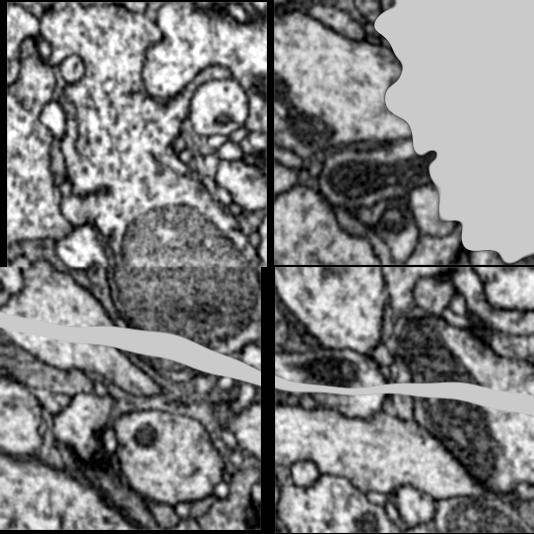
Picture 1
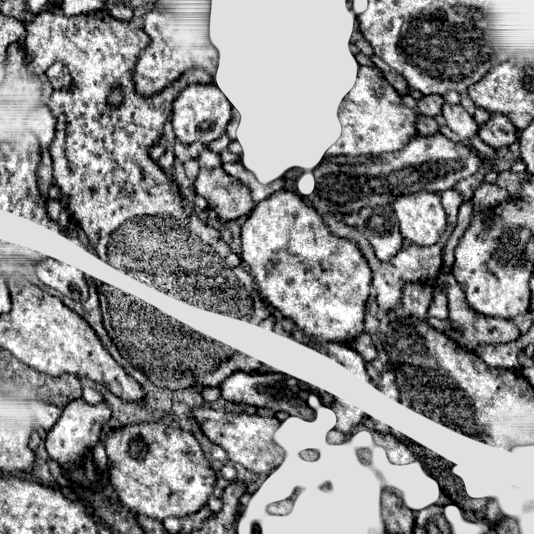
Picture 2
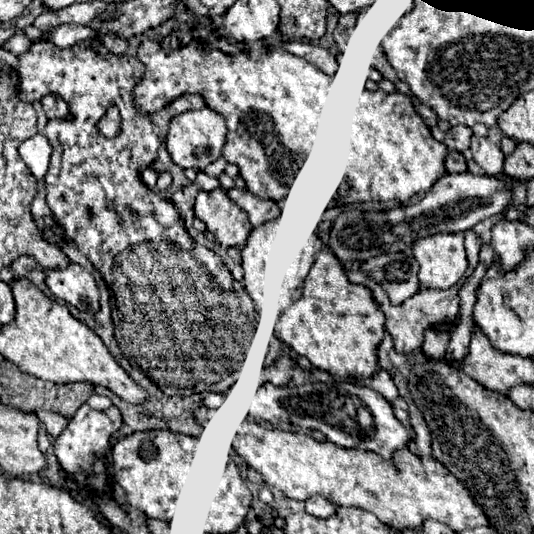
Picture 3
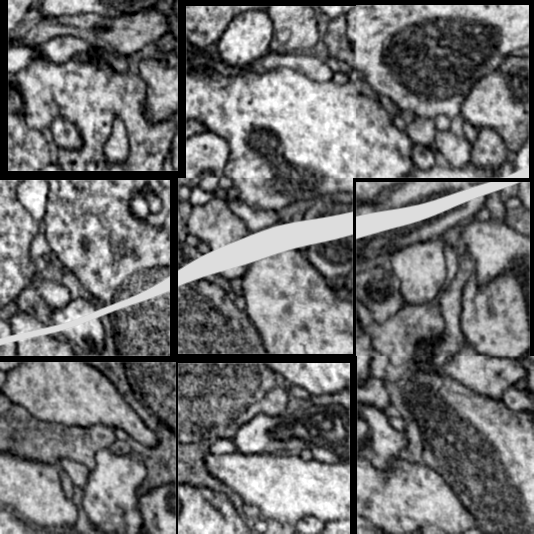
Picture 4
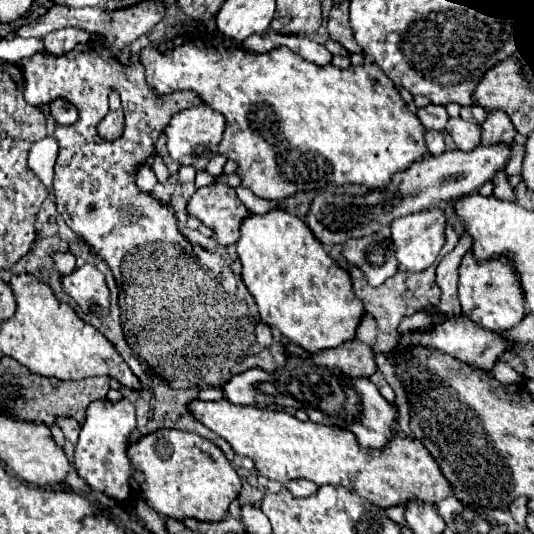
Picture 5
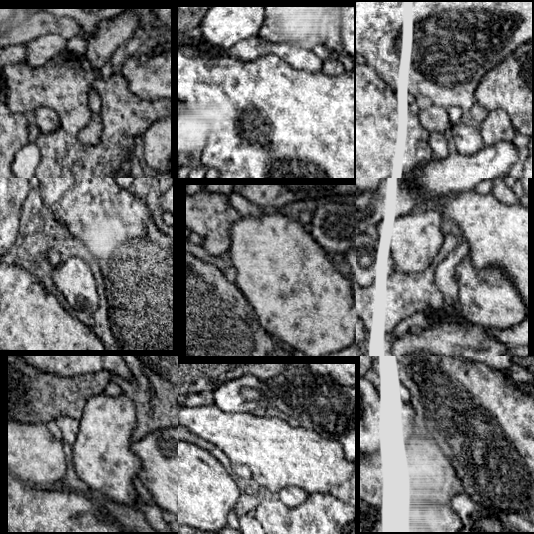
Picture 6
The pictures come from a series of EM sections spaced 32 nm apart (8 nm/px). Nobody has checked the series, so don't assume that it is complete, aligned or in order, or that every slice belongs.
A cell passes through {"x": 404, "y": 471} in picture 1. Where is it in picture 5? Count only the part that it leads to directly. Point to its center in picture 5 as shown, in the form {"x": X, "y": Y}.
{"x": 284, "y": 449}

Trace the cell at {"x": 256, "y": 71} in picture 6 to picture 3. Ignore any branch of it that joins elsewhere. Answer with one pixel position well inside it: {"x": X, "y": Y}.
{"x": 291, "y": 130}

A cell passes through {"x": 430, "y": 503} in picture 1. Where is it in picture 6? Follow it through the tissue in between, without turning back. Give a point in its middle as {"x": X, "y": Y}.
{"x": 442, "y": 522}

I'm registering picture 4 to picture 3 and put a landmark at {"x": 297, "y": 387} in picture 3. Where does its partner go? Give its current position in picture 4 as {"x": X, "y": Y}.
{"x": 289, "y": 413}

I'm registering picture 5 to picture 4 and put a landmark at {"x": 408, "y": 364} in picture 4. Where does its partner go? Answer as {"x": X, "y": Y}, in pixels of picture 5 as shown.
{"x": 398, "y": 331}

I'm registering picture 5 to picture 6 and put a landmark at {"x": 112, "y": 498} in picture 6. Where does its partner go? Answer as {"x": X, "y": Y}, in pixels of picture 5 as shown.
{"x": 113, "y": 501}

